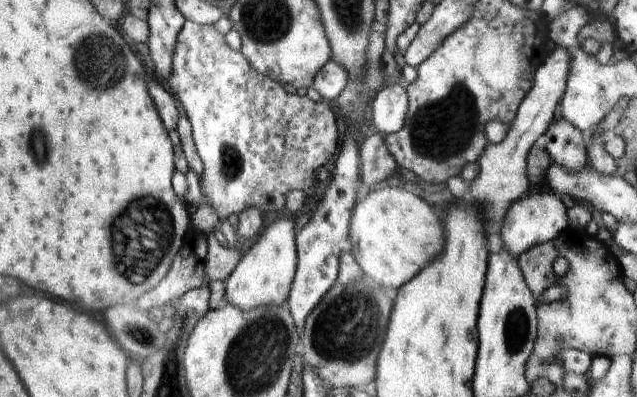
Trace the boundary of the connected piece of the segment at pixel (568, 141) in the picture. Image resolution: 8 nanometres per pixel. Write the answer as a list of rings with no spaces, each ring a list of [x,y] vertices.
[[[565,118],[553,119],[543,135],[542,144],[553,162],[559,162],[568,170],[577,171],[589,162],[586,134]]]

